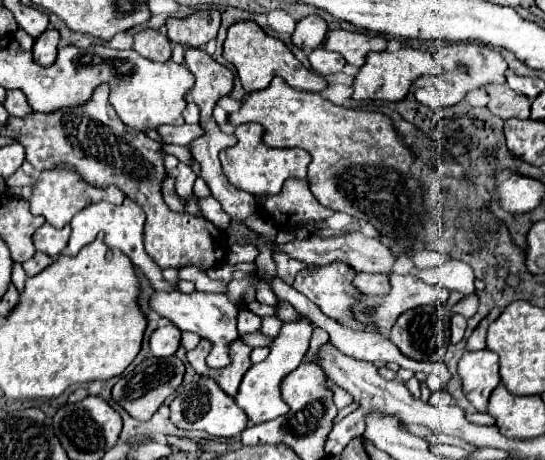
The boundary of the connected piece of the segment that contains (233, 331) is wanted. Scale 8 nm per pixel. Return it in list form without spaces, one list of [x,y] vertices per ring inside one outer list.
[[[155,290],[153,296],[149,298],[151,310],[155,310],[159,316],[171,320],[179,330],[189,330],[199,334],[201,338],[209,338],[213,344],[213,350],[207,358],[207,364],[211,368],[223,368],[229,364],[227,356],[227,346],[237,338],[237,306],[225,296],[225,294],[209,294],[209,292],[193,292],[193,294],[183,294],[183,292],[161,292]]]

